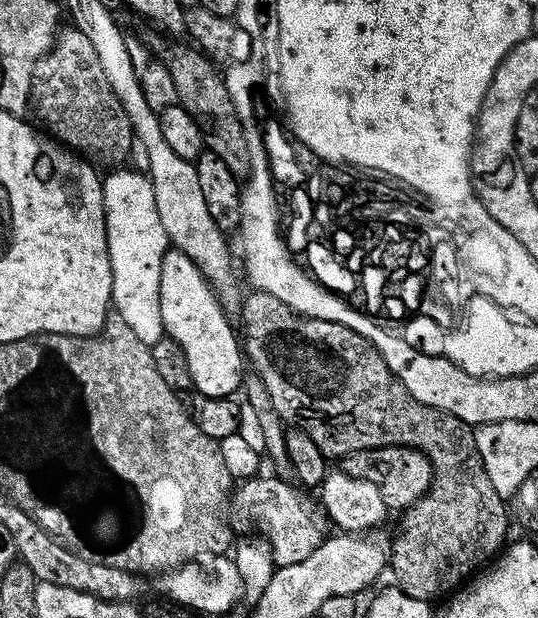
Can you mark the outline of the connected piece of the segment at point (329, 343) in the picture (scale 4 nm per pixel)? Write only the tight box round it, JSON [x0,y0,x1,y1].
[238,290,509,602]

